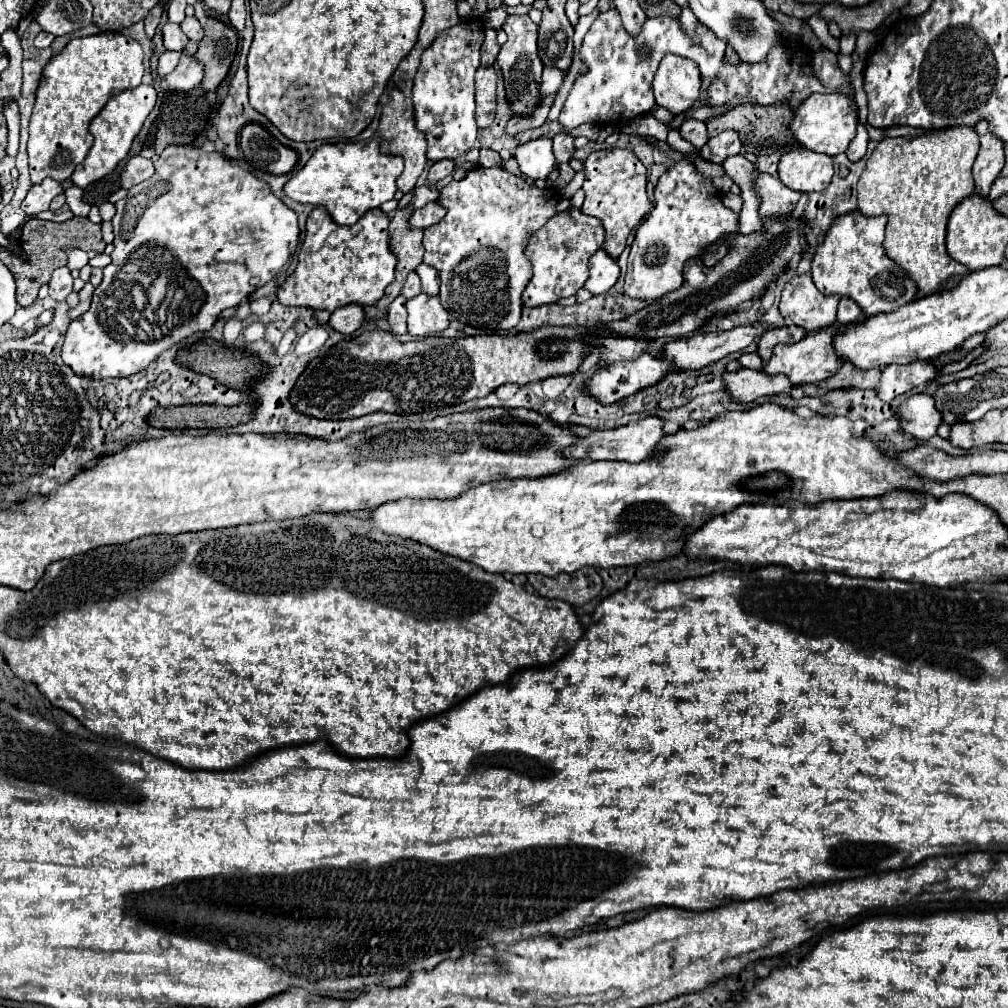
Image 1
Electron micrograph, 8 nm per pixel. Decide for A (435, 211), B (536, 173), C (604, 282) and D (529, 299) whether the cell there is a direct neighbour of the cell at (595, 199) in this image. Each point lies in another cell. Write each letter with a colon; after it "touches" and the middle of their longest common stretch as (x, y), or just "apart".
A: apart
B: apart
C: touches (609, 253)
D: touches (600, 221)

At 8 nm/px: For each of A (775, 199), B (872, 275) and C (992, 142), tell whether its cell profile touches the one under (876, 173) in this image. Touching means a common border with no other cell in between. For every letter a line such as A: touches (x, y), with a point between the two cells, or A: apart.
A: apart
B: touches (884, 248)
C: touches (975, 159)

